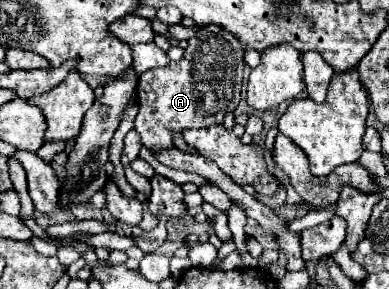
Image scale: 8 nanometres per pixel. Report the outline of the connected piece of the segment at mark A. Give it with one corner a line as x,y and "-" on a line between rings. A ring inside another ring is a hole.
218,25
198,29
200,35
188,41
182,61
170,61
170,65
162,69
150,69
138,79
136,99
140,111
134,129
148,149
170,149
172,133
222,123
230,105
234,111
240,103
244,67
244,49
240,41

